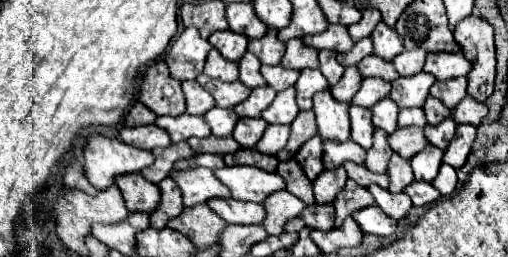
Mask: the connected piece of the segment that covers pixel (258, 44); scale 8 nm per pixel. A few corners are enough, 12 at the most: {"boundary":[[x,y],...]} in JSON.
{"boundary":[[276,28],[248,42],[248,52],[262,64],[280,64],[286,44]]}

